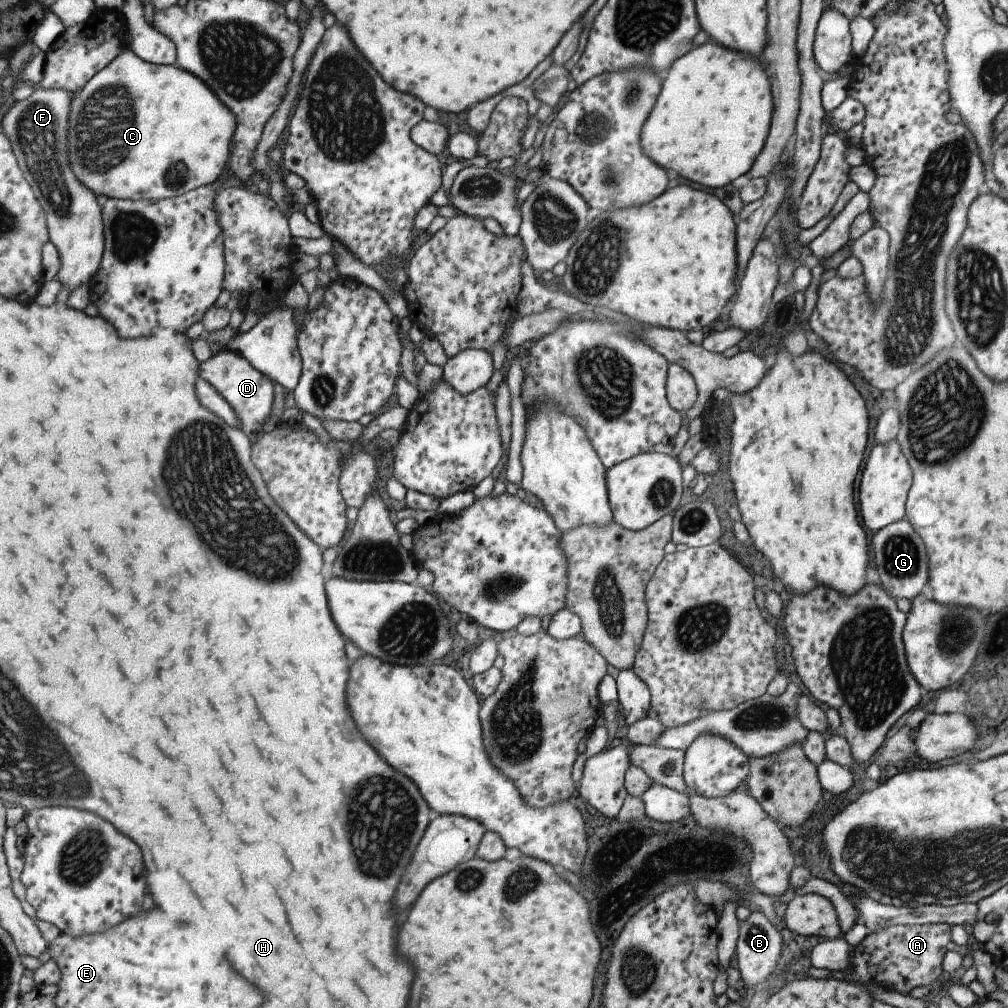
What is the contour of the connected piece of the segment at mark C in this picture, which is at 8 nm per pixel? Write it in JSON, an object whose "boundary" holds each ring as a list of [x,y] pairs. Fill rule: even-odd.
{"boundary":[[[130,46],[90,82],[75,94],[70,112],[68,153],[78,179],[96,195],[134,201],[172,199],[215,184],[225,174],[238,116],[202,78],[179,65],[147,62]]]}

